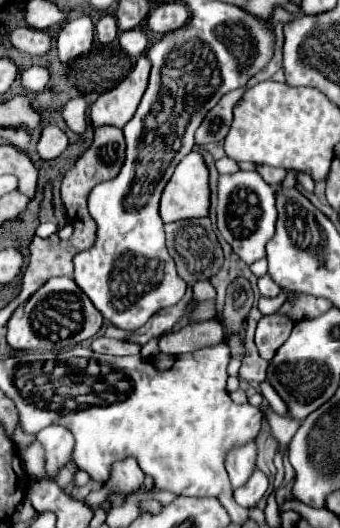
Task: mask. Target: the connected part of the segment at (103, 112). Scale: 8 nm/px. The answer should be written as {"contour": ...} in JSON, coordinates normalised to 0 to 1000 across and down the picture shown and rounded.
{"contour":[[[415,104],[391,134],[326,172],[291,180],[291,188],[268,203],[268,233],[279,241],[297,237],[332,237],[332,241],[368,241],[368,233],[385,229],[397,218],[426,169],[438,161],[438,138],[444,138],[444,116]]]}

